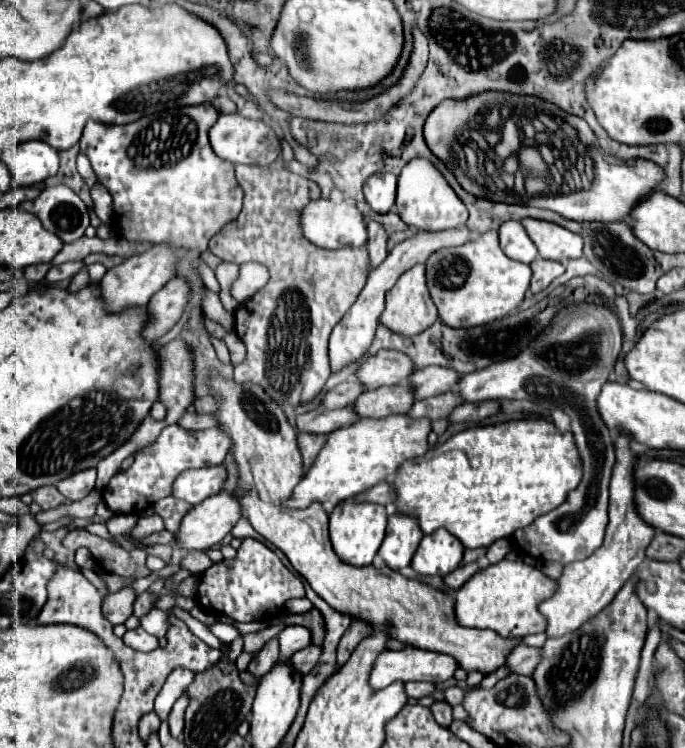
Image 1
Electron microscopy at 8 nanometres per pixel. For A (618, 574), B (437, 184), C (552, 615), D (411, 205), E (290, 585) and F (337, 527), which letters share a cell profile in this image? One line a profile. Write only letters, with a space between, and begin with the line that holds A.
A C
B D
E
F

